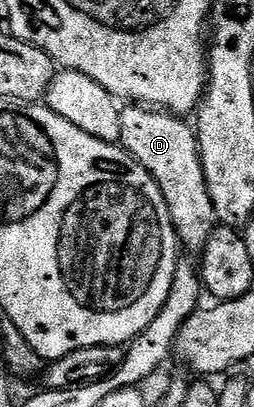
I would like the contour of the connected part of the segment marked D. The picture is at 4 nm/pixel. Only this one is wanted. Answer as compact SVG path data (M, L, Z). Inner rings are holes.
M127 107L120 112L119 118L121 119L121 135L118 144L122 145L131 157L135 157L137 163L141 163L141 167L145 167L145 171L149 171L149 175L157 183L157 187L169 207L169 215L180 246L184 250L203 250L212 233L215 232L217 222L213 199L209 195L209 187L205 183L205 171L199 154L199 138L196 130L192 126L190 129L183 122L186 120L154 107Z

